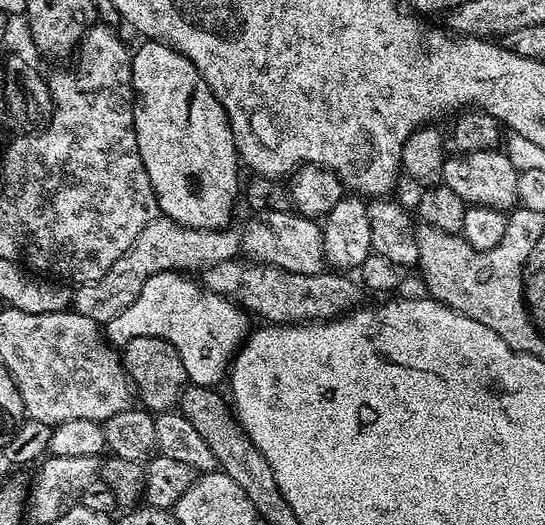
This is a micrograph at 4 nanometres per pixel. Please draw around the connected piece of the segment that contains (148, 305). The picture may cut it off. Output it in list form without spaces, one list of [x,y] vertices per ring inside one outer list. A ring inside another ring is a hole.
[[[165,270],[156,276],[148,276],[144,280],[144,288],[140,288],[140,296],[120,312],[110,322],[105,323],[104,334],[115,347],[121,348],[126,345],[128,340],[136,336],[156,336],[168,340],[176,352],[180,352],[180,360],[184,364],[184,372],[187,379],[195,386],[217,387],[218,381],[227,377],[230,369],[230,363],[234,360],[234,355],[242,349],[242,343],[246,341],[251,333],[252,321],[251,315],[242,307],[237,306],[235,302],[228,298],[221,298],[218,294],[213,294],[205,286],[194,282],[193,277],[177,270]]]

